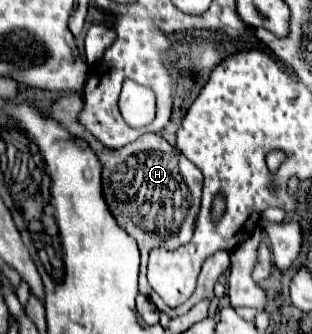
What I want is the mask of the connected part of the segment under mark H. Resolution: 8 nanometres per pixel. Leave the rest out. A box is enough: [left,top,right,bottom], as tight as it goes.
[45,94,230,318]

